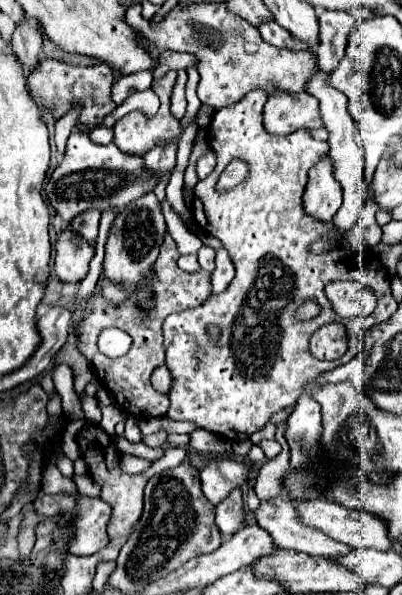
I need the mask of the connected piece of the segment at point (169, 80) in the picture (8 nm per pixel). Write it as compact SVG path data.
M167 71L163 79L153 83L155 93L161 97L159 113L153 119L147 119L141 111L131 111L115 123L113 143L121 151L143 155L147 149L155 147L159 141L177 137L181 133L179 121L169 113L169 103L171 103L169 97L175 85L175 77L177 77L175 71Z

